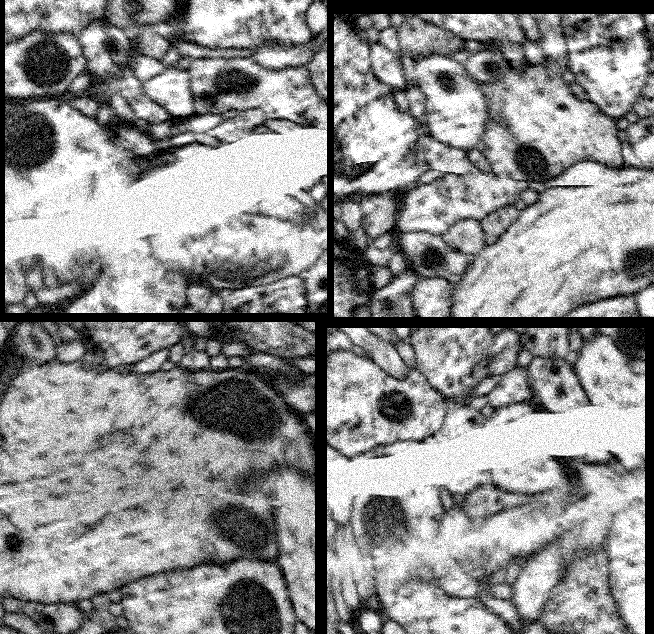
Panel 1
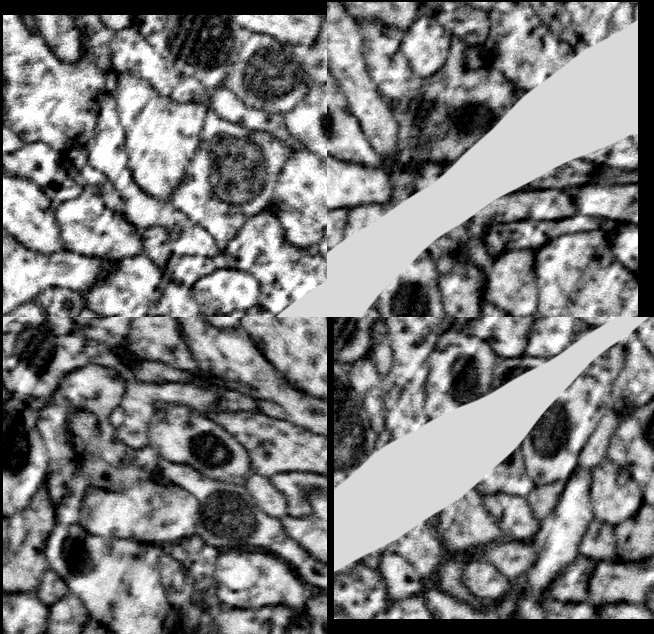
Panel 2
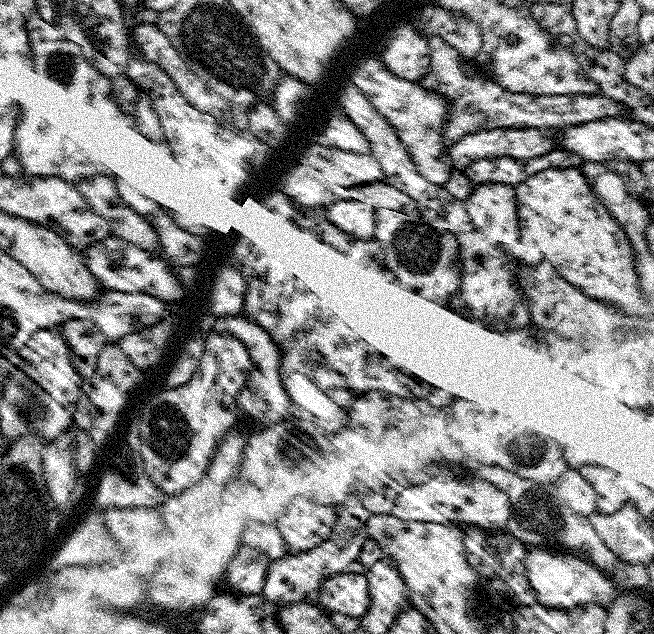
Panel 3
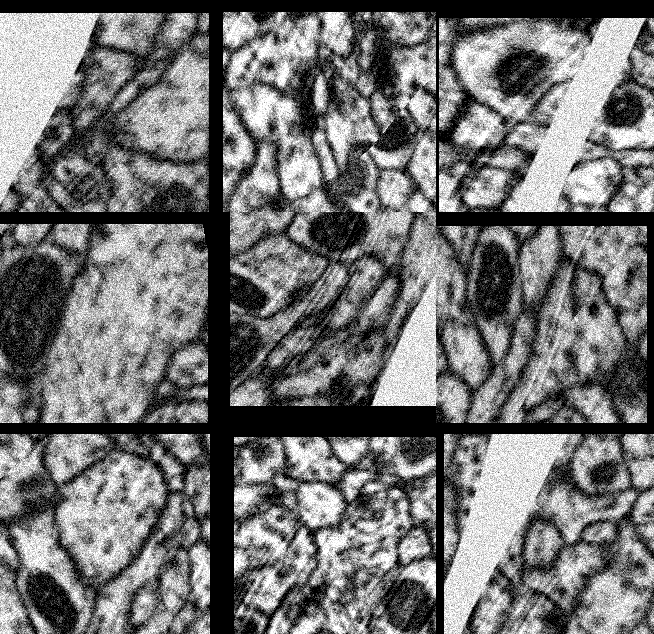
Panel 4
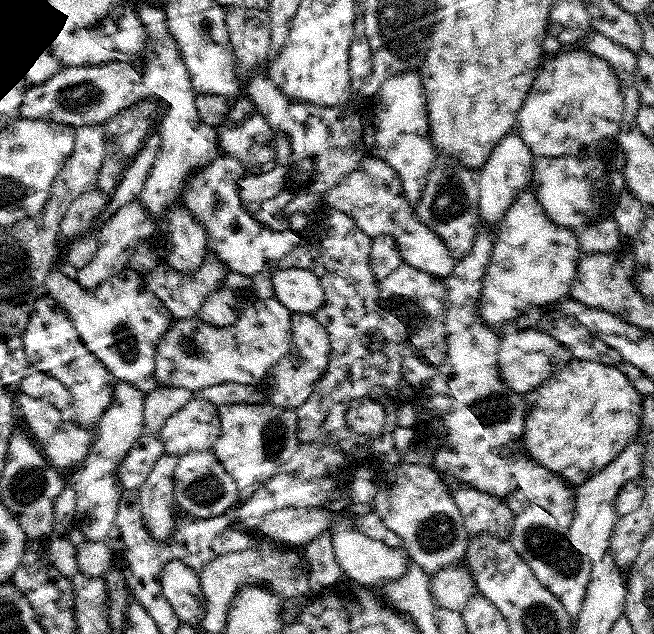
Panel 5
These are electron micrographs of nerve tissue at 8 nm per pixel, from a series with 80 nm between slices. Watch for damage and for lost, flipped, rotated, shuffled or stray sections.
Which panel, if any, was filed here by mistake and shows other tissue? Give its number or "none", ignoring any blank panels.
1

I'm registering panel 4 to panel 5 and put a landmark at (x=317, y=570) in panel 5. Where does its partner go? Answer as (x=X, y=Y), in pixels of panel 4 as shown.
(x=262, y=169)

